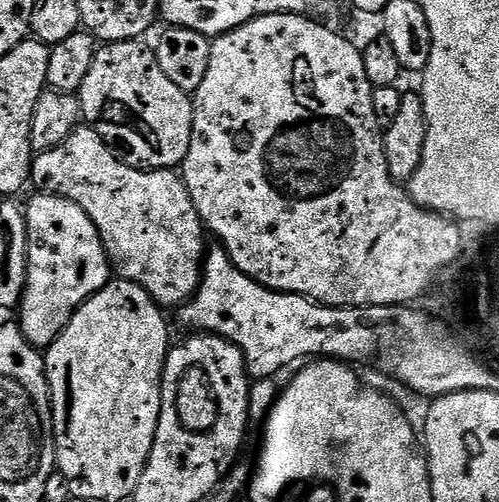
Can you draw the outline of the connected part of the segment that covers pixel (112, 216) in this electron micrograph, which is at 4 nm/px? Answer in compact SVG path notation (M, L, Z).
M79 127L64 143L37 154L30 166L30 181L38 193L53 193L80 207L98 229L110 268L123 281L131 281L158 302L159 306L181 307L198 291L204 258L208 252L207 234L186 185L177 172L169 169L133 169L95 129Z

